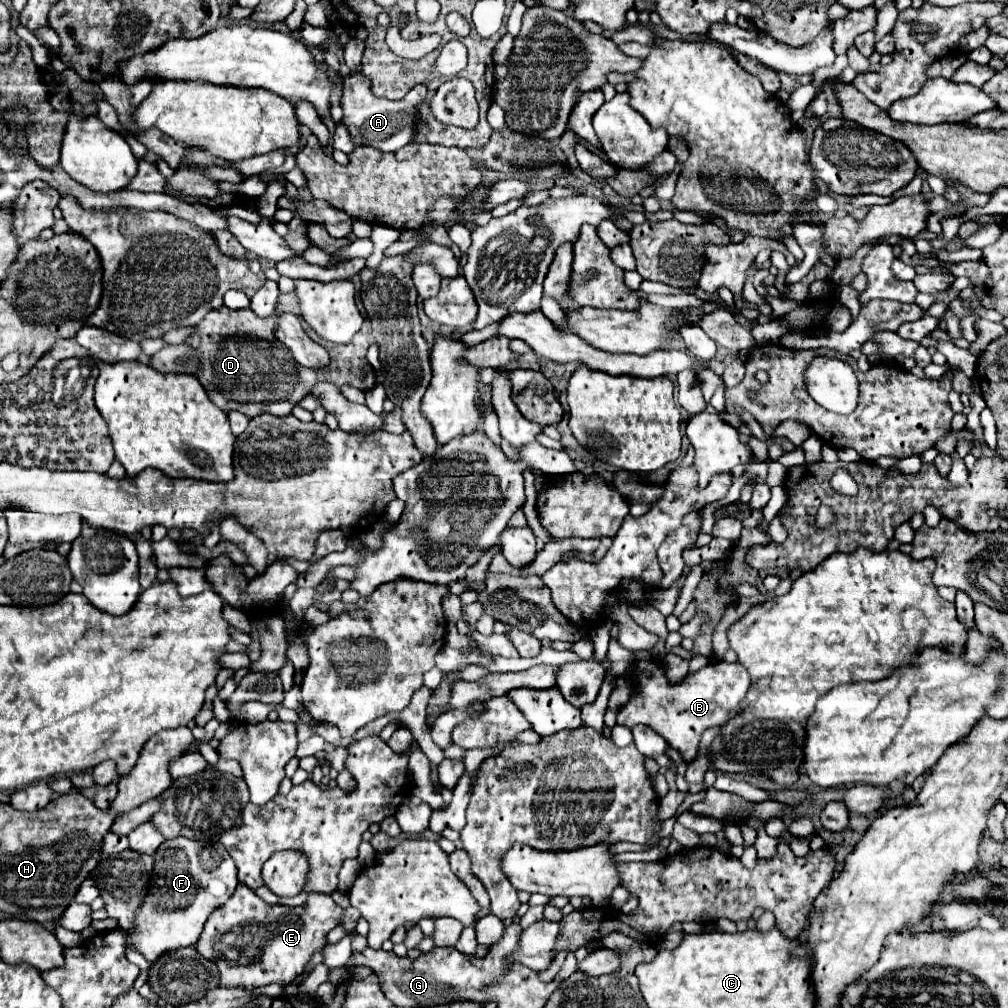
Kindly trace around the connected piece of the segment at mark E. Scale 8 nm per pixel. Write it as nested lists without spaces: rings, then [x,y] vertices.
[[[238,884],[230,900],[206,920],[196,950],[218,966],[218,986],[258,988],[266,984],[290,984],[296,980],[314,952],[326,946],[326,936],[338,926],[344,910],[328,894],[308,894],[302,906],[266,904],[244,884]]]

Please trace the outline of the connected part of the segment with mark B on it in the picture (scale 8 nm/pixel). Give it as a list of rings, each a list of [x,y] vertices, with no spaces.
[[[648,660],[638,662],[636,666],[640,670],[640,690],[628,700],[628,704],[620,708],[618,724],[624,724],[628,728],[636,724],[650,726],[654,732],[664,736],[664,740],[674,750],[680,752],[684,762],[692,762],[696,758],[700,736],[704,730],[722,726],[742,712],[744,698],[750,688],[748,672],[744,672],[744,668],[740,668],[738,662],[726,664],[721,660],[709,663],[692,676],[686,676],[686,680],[676,686],[668,684],[660,662]]]

